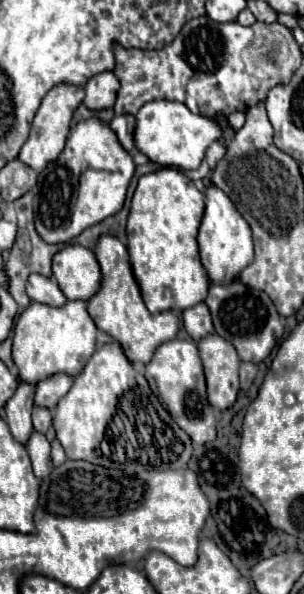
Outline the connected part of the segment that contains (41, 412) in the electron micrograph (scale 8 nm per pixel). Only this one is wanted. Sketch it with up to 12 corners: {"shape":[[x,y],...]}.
{"shape":[[32,408],[32,422],[38,432],[46,432],[52,424],[48,408]]}

